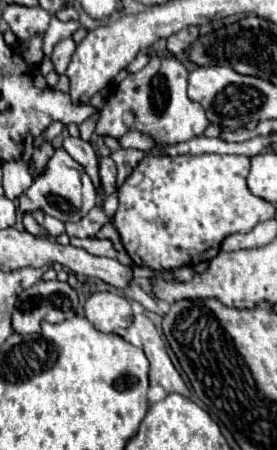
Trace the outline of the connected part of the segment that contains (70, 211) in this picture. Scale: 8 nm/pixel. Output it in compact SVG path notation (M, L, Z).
M56 149L50 163L46 165L46 171L38 179L34 179L32 187L20 197L18 209L24 213L42 209L46 215L52 215L52 217L60 219L62 223L66 223L66 221L76 223L94 205L96 205L96 189L94 189L90 177L86 175L86 171L82 171L82 165L76 163L74 159L70 159L70 155L64 149Z

